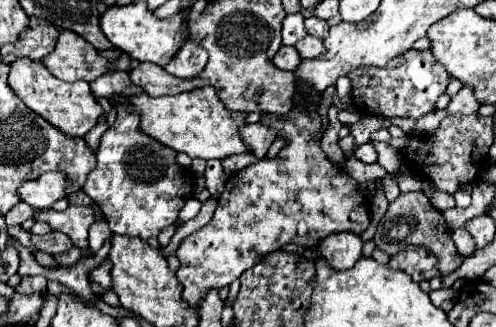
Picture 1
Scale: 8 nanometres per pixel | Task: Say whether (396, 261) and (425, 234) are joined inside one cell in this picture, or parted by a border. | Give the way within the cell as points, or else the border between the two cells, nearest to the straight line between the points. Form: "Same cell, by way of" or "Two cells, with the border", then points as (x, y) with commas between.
Two cells, with the border (390, 256), (395, 255), (395, 253), (409, 245), (427, 246), (427, 249), (431, 249), (438, 257), (438, 268), (443, 276)

